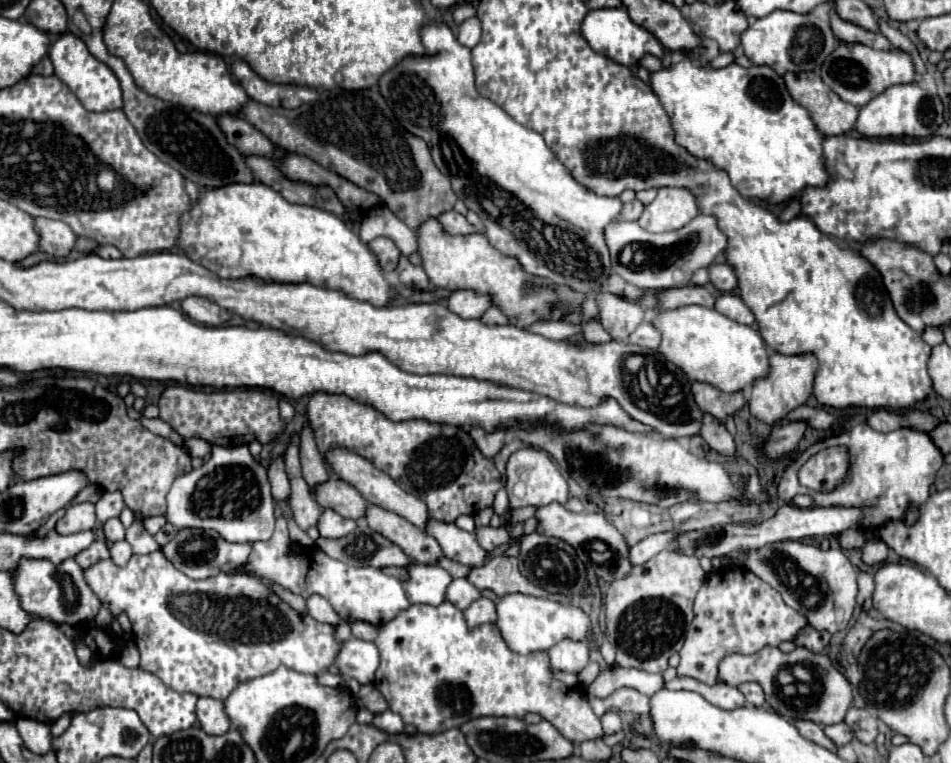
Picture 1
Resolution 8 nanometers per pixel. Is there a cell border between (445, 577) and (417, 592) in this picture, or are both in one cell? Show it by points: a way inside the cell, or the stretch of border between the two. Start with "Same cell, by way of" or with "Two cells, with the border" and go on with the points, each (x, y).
Same cell, by way of (431, 583)

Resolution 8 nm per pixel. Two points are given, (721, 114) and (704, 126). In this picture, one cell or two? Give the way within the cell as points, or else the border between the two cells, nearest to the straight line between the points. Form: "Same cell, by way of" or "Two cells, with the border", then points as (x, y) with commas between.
Same cell, by way of (714, 122)

